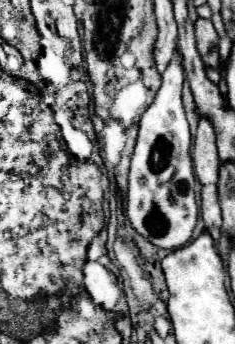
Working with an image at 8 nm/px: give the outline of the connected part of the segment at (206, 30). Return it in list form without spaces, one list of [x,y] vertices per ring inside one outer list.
[[[197,18],[195,20],[195,40],[197,40],[197,50],[205,62],[205,66],[217,68],[219,66],[219,46],[217,46],[217,32],[211,24],[211,20]]]

